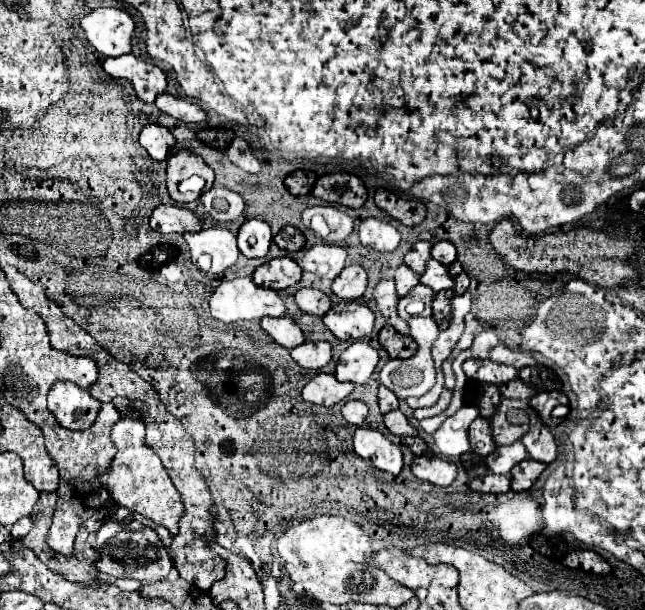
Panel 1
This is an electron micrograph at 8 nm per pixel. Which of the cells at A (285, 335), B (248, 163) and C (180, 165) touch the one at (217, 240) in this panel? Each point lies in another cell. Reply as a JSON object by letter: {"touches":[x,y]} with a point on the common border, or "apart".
{"A":"apart","B":"apart","C":"apart"}

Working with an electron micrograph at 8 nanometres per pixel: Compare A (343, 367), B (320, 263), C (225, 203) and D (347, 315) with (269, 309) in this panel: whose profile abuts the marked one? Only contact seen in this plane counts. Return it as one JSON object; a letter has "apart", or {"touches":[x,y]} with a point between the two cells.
{"A":"apart","B":"apart","C":"apart","D":"apart"}

